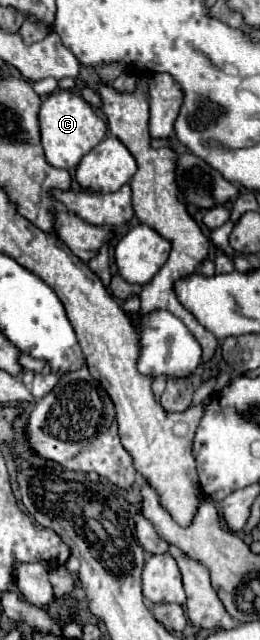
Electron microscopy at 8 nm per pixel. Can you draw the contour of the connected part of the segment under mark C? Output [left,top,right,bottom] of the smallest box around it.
[40,90,106,170]

